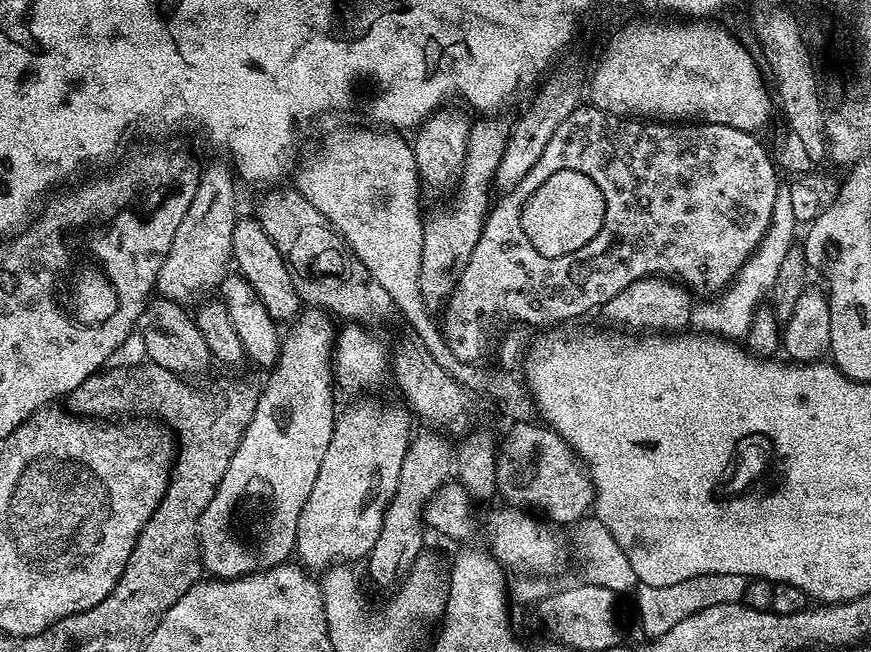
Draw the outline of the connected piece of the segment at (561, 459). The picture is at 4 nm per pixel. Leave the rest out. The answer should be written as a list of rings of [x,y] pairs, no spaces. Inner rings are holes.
[[[516,422],[511,427],[512,429],[505,434],[504,441],[501,444],[499,442],[496,454],[496,492],[504,499],[503,503],[521,510],[531,510],[556,526],[573,526],[587,517],[594,499],[592,480],[588,477],[584,465],[580,463],[579,456],[572,451],[572,447],[540,422]]]

